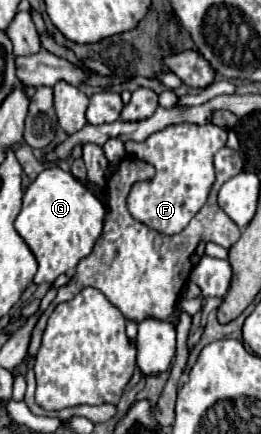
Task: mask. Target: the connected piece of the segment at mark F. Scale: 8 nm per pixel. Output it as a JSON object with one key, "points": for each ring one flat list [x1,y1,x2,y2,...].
{"points":[[192,123,170,125,146,141,126,141,126,151,154,165,156,175,148,181,138,181,132,185,128,195,128,209,134,219,148,225,154,231,164,235,180,233,186,223,202,209,206,203,208,191,214,183,214,165,212,157,218,149,226,145,226,129,212,123,198,127]]}

